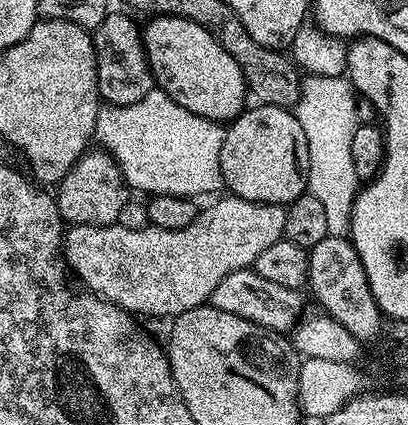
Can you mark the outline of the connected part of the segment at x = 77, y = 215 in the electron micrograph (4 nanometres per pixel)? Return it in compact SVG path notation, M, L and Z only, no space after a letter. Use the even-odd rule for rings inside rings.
M102 148L88 149L75 161L73 168L57 183L53 197L59 215L68 227L114 226L121 216L121 208L129 201L128 184L114 158Z

